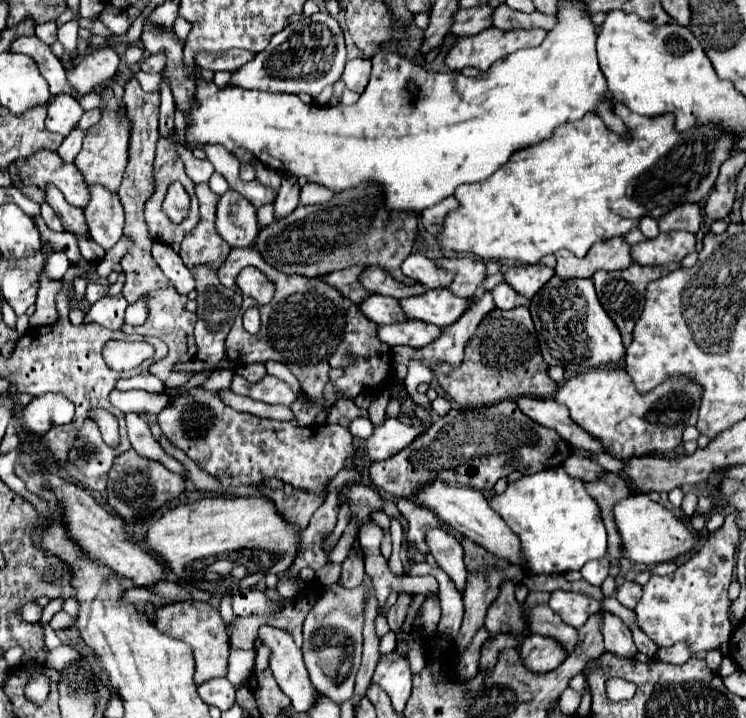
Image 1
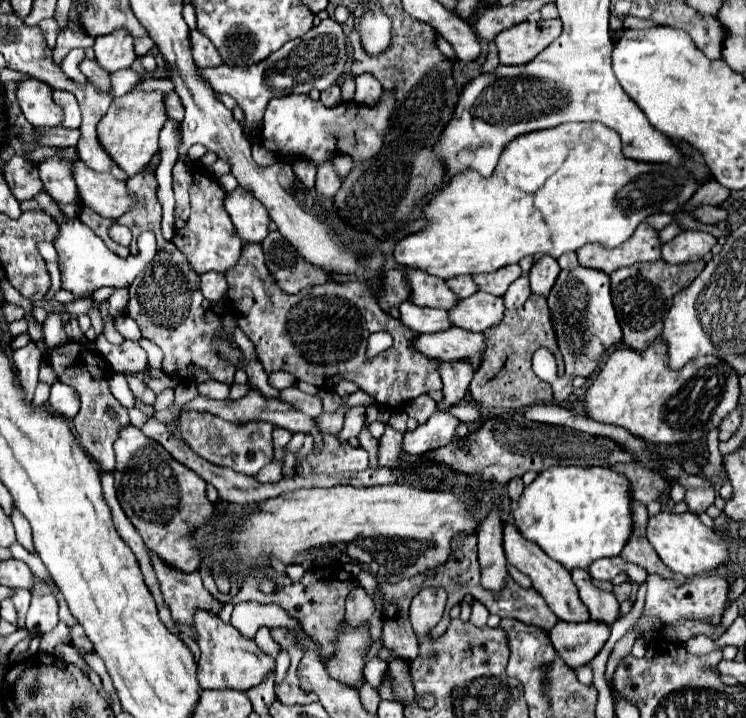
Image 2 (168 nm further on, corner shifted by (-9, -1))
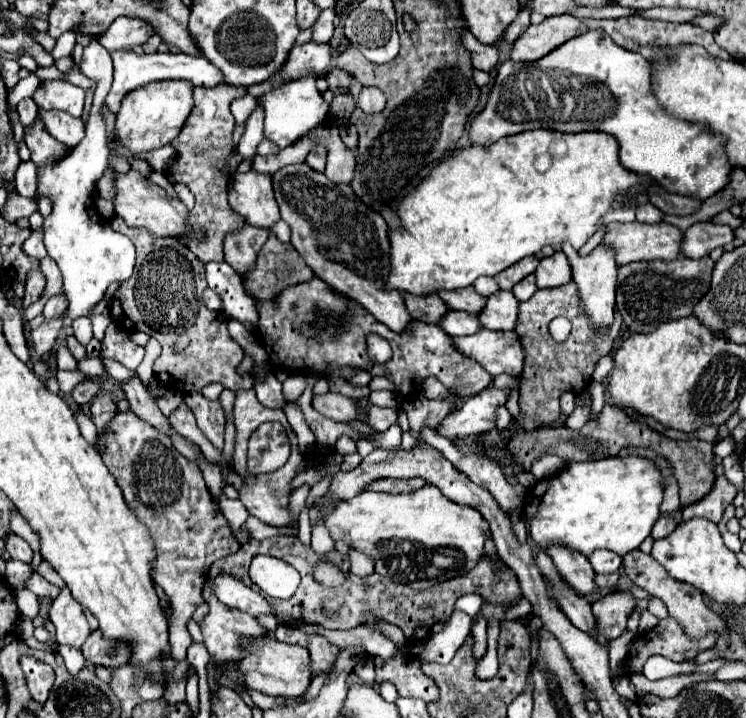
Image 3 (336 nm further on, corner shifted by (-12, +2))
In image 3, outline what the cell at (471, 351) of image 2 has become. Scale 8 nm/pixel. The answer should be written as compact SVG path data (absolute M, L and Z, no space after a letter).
M480 330L474 336L454 338L454 344L468 358L480 362L492 376L520 376L524 368L524 348L516 332Z

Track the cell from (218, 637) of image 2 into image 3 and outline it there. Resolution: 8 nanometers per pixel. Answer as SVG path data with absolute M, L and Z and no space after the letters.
M264 638L264 640L252 644L248 648L246 658L242 658L240 664L236 664L236 666L248 688L260 690L262 694L270 694L270 696L282 696L286 700L302 698L308 692L308 686L312 682L312 660L310 660L308 650L304 650L300 646L282 644L272 638Z

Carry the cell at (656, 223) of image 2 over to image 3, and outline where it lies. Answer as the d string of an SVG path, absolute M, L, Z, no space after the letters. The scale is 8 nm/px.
M644 204L644 206L636 208L636 220L646 222L646 224L656 224L662 220L662 212L656 210L656 206L652 206L652 204Z

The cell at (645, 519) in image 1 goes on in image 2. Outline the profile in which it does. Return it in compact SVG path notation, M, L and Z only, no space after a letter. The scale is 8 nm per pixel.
M659 511L655 517L649 517L647 523L647 537L653 549L657 551L659 559L673 571L683 577L693 577L699 573L709 573L717 565L725 563L729 559L725 541L711 529L705 527L697 515L693 513L671 513L671 511Z

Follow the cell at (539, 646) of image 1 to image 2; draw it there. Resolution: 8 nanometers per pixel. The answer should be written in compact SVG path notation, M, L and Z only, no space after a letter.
M559 621L551 631L551 645L557 655L571 667L577 669L589 663L609 639L609 627L603 623L587 621L587 623L567 623Z

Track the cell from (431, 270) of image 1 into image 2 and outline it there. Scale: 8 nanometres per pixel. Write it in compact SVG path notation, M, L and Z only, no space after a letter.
M461 275L461 277L451 277L449 281L445 281L445 283L449 283L449 289L453 289L453 293L457 293L457 297L469 297L469 295L473 295L475 291L477 291L477 285L473 283L473 279L471 279L471 275Z

